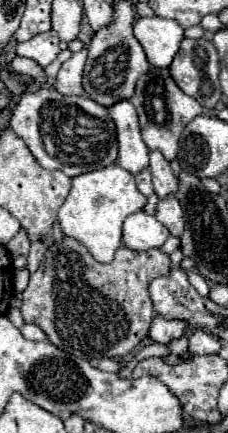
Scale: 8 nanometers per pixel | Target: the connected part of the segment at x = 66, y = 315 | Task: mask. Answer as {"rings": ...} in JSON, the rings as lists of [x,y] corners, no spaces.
{"rings":[[[64,236],[62,242],[54,244],[50,248],[52,256],[46,256],[40,264],[40,268],[30,274],[28,288],[22,292],[22,316],[26,322],[32,322],[44,330],[48,340],[58,346],[60,350],[66,350],[68,354],[86,358],[90,362],[100,358],[118,358],[126,356],[130,350],[134,350],[140,340],[148,334],[150,322],[154,318],[152,302],[148,294],[148,286],[154,278],[166,276],[170,272],[170,258],[160,248],[150,248],[146,252],[136,252],[126,246],[122,246],[116,252],[114,262],[102,264],[94,260],[94,256],[82,246],[78,240]]]}

